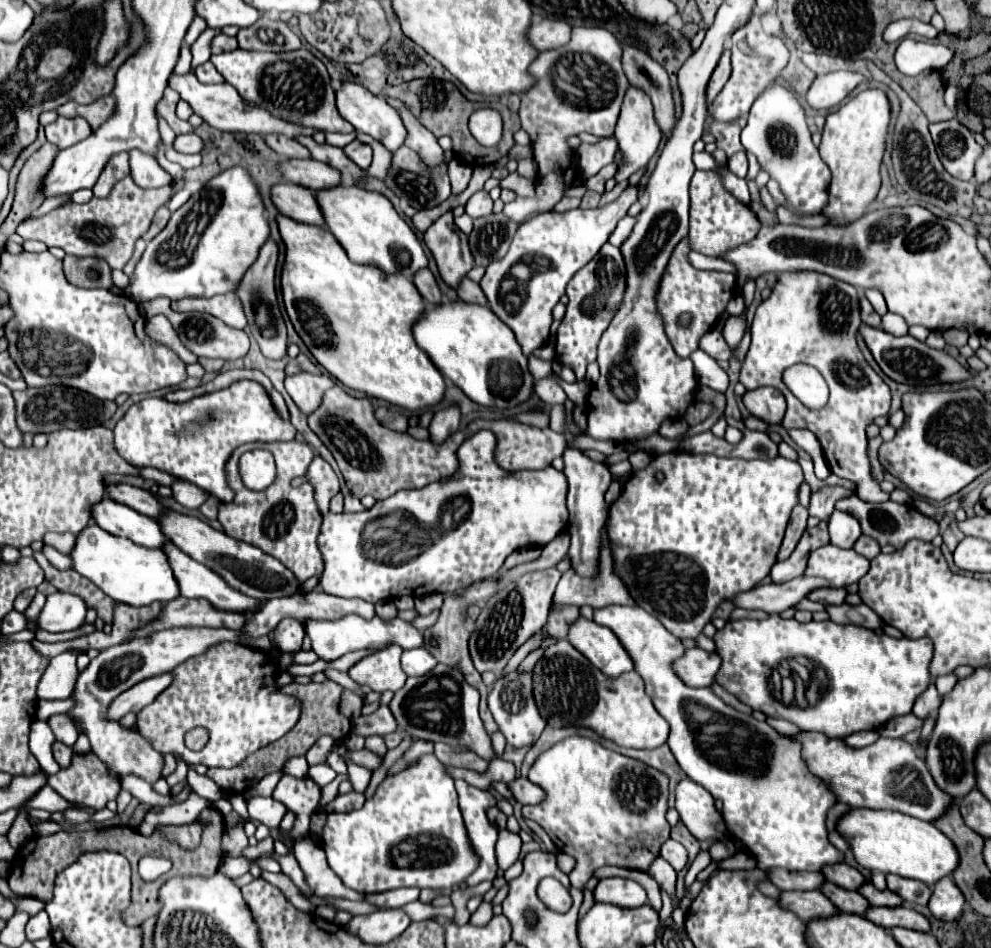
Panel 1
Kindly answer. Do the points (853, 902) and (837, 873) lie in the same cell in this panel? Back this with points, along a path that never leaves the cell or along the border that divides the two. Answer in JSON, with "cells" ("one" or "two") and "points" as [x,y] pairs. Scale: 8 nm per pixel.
{"cells":"two","points":[[824,881],[832,882],[833,884],[837,884],[837,886],[841,886],[841,888],[846,888],[847,890],[858,891]]}

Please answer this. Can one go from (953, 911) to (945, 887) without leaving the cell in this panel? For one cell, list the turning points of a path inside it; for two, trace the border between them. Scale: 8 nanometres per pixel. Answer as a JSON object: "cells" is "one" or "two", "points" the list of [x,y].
{"cells":"one","points":[[945,899]]}

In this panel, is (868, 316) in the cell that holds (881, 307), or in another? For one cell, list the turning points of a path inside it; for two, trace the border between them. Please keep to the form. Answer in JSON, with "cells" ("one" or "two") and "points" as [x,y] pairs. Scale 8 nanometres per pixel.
{"cells":"two","points":[[864,291],[865,296],[869,299],[869,302],[873,307],[873,310],[877,312],[879,316],[882,317]]}

